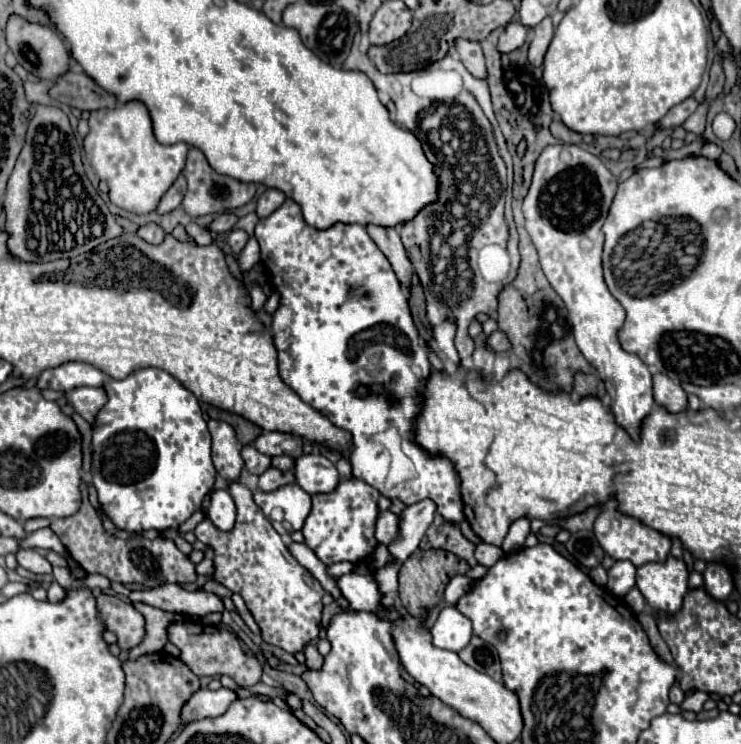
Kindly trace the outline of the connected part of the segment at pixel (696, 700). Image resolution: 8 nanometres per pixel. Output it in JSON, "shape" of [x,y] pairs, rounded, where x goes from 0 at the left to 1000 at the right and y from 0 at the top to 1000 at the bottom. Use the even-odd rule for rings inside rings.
{"shape":[[[934,930],[923,938],[923,944],[918,946],[920,954],[934,954],[934,957],[945,957],[947,954],[947,946],[955,941],[955,933],[953,930]]]}

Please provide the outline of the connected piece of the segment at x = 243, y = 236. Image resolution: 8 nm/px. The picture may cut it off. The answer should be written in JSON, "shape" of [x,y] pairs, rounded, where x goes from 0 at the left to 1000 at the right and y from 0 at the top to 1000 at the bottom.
{"shape":[[[313,309],[308,317],[308,331],[316,341],[324,341],[327,333],[332,331],[332,325],[335,325],[335,315],[329,309]]]}

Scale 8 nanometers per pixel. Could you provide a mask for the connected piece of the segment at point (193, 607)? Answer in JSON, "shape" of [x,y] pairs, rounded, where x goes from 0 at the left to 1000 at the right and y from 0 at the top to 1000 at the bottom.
{"shape":[[[219,785],[216,790],[205,793],[175,796],[173,804],[251,828],[278,828],[286,823],[302,823],[302,809],[297,801],[275,793],[256,796],[240,785]]]}

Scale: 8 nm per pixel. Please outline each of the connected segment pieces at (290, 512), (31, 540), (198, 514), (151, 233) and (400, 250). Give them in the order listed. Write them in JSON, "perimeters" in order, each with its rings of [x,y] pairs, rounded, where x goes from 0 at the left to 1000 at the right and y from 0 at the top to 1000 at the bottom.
{"perimeters":[[[[386,651],[378,653],[370,661],[345,661],[343,675],[351,680],[351,685],[364,694],[370,683],[383,685],[383,699],[381,702],[367,702],[367,707],[375,712],[375,718],[389,728],[391,718],[399,712],[408,712],[418,685],[421,685],[421,672],[418,664],[410,661],[402,651]]],[[[57,710],[57,712],[49,712],[43,718],[38,718],[30,728],[27,728],[27,737],[24,739],[35,739],[35,737],[65,737],[65,739],[73,739],[78,745],[86,747],[86,731],[78,726],[78,720],[67,712],[67,710]]],[[[265,685],[265,688],[262,688],[262,691],[259,691],[259,694],[256,694],[256,696],[254,696],[243,710],[240,710],[240,712],[243,712],[246,718],[248,718],[248,715],[259,715],[259,712],[262,712],[262,710],[275,699],[275,696],[278,696],[275,685]]],[[[197,301],[197,304],[192,304],[192,306],[186,309],[186,317],[189,317],[194,325],[208,328],[208,331],[213,331],[213,328],[221,325],[221,312],[219,312],[219,306],[211,304],[211,301]]],[[[543,301],[532,306],[507,306],[507,304],[497,304],[497,315],[499,320],[507,325],[507,331],[518,339],[518,344],[524,347],[524,352],[529,355],[529,363],[534,366],[540,382],[553,390],[556,387],[556,376],[559,376],[559,360],[556,360],[556,349],[551,347],[545,323],[537,312]]]]}

